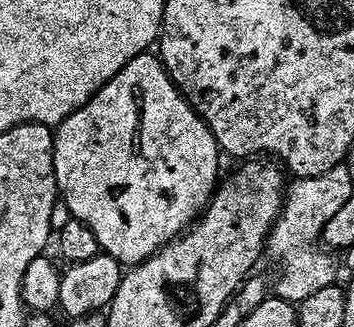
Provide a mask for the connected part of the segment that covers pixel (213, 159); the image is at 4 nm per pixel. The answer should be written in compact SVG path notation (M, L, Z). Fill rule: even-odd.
M145 53L131 59L109 83L98 88L87 103L83 103L74 113L70 113L61 123L56 124L52 136L52 168L58 180L59 190L62 192L62 201L70 209L73 219L85 223L90 232L94 233L99 250L109 255L111 259L119 261L121 265L144 262L196 222L198 216L212 200L218 186L218 180L221 178L220 159L222 160L222 152L216 146L216 139L210 133L210 129L196 114L191 103L180 94L168 72L165 71L163 63L152 53Z

